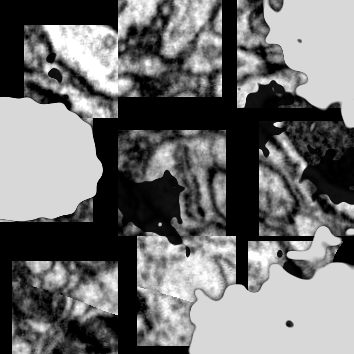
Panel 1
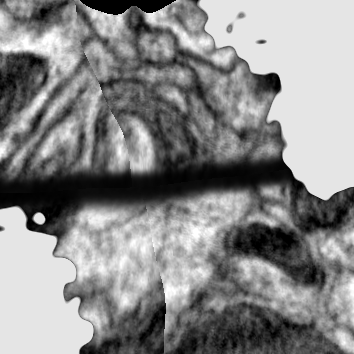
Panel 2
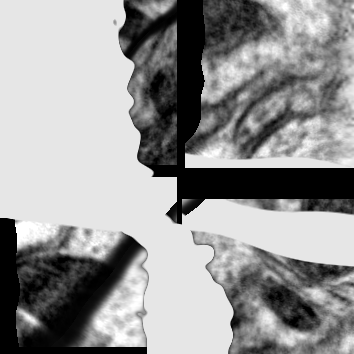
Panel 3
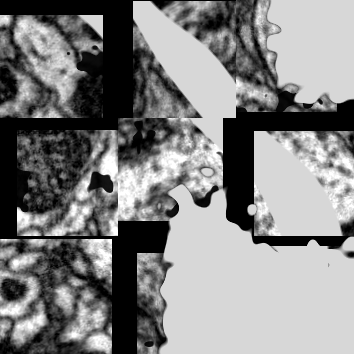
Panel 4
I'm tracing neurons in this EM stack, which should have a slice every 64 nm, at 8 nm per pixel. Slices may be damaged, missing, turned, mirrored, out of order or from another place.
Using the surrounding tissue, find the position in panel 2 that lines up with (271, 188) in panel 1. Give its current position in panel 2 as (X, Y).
(57, 144)

